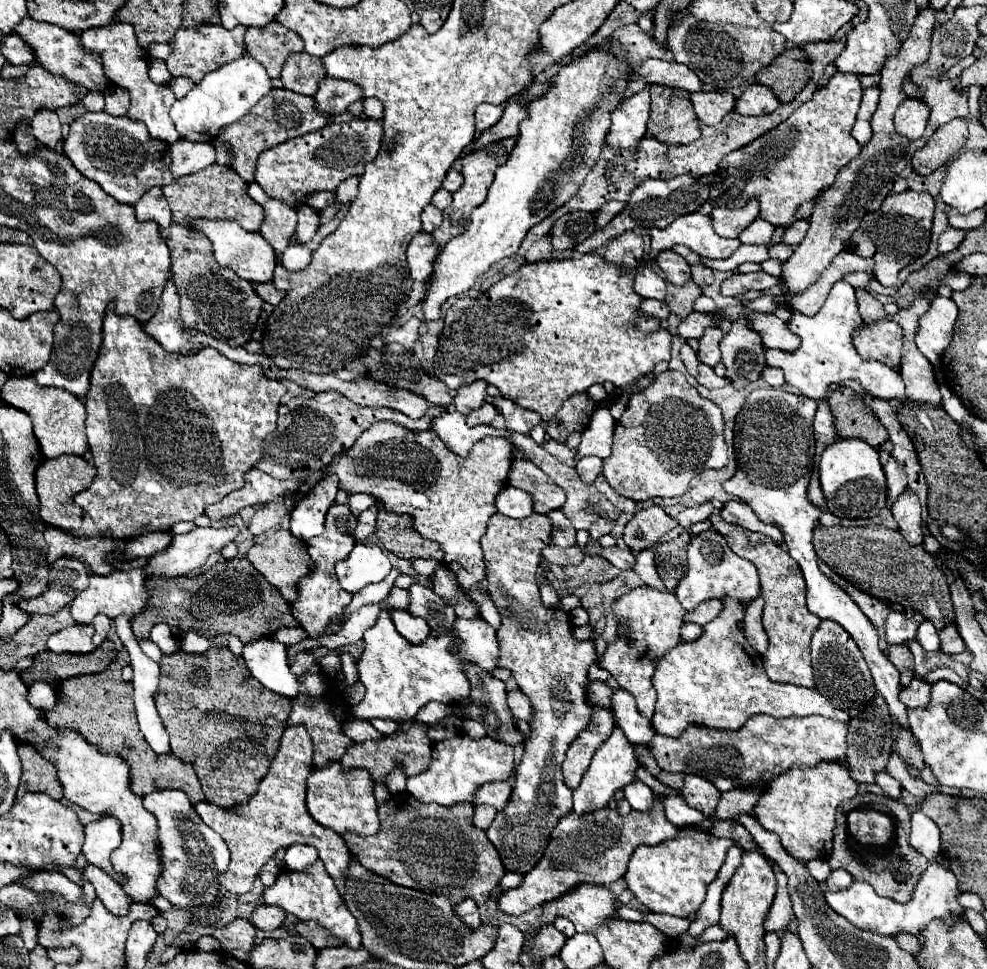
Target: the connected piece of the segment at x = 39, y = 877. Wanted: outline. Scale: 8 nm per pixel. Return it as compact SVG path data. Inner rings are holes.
M48 871L37 872L38 873L32 874L35 876L22 878L18 880L18 882L29 886L29 888L35 890L35 892L41 892L41 890L45 890L45 894L47 894L47 892L59 892L65 900L77 902L77 900L81 898L83 890L81 890L77 884L73 884L68 878L65 878L63 874Z

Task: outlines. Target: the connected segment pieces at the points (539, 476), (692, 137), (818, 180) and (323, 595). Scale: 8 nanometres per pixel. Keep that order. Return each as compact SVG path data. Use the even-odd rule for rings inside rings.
M513 460L511 474L507 474L507 480L511 486L521 488L533 496L533 510L537 514L559 510L567 500L565 492L531 460Z
M651 84L649 132L667 144L689 144L699 138L699 120L687 90Z
M837 72L827 88L815 92L815 96L797 108L783 124L753 140L749 146L727 154L725 166L719 170L727 174L727 178L723 178L727 190L737 182L737 178L749 178L741 198L731 204L743 206L749 198L757 198L761 202L761 218L773 226L791 224L799 204L819 196L823 188L829 188L835 182L837 172L849 160L859 156L861 146L851 136L859 102L859 76Z
M333 504L327 510L325 532L318 537L307 540L308 553L315 563L315 569L309 576L301 578L297 584L297 602L291 604L291 612L297 624L307 632L307 638L319 638L331 632L331 626L343 618L347 604L351 602L351 594L345 592L335 576L335 564L347 558L353 550L353 530L357 526L357 518L351 514L347 504Z

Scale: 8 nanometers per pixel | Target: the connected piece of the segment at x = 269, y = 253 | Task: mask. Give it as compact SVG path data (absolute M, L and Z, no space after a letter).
M189 220L189 228L203 234L213 244L213 254L223 268L231 268L239 278L249 282L269 282L273 280L273 270L277 264L275 252L269 242L259 232L247 232L233 220Z

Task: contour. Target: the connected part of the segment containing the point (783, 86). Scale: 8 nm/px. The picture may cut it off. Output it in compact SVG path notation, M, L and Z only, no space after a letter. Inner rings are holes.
M801 48L783 50L783 54L775 58L775 62L755 74L755 82L771 88L781 104L789 104L803 90L811 76L811 70L807 66L809 60L805 58Z

